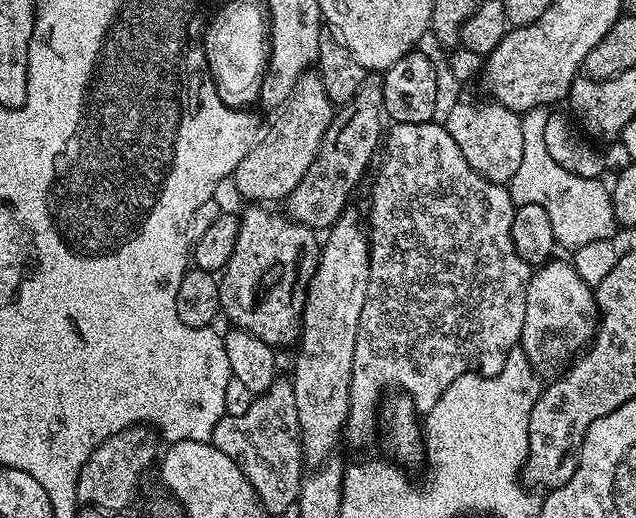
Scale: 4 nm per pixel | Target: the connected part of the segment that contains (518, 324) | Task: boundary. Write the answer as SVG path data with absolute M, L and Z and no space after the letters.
M429 122L429 123L427 123L427 124L392 124L392 125L391 125L391 127L389 127L389 128L388 128L388 129L387 129L387 132L386 132L386 147L385 147L385 148L384 148L384 149L383 149L383 152L384 152L384 161L382 161L382 162L381 162L381 164L380 164L380 169L378 169L378 170L377 170L377 172L376 172L376 181L374 181L374 182L373 182L373 184L372 184L372 201L370 201L370 202L369 202L369 204L368 204L368 216L367 216L367 212L366 212L366 231L367 231L367 233L368 233L368 243L369 243L369 246L368 246L368 249L369 249L369 250L370 250L370 266L371 266L371 267L372 267L372 273L371 273L371 274L370 274L370 286L369 286L369 287L368 287L368 293L367 293L367 294L366 294L366 302L365 302L365 303L364 303L364 305L363 305L363 306L362 306L362 318L361 318L361 319L360 319L360 321L359 321L359 322L358 322L358 330L357 330L357 331L356 331L356 345L355 345L355 346L354 346L354 358L353 358L353 359L352 359L352 385L351 385L351 386L350 386L350 402L349 402L349 403L348 403L348 421L347 421L347 422L346 422L346 423L344 423L344 435L343 435L343 439L344 439L344 440L345 440L345 441L346 441L346 444L349 444L349 446L350 446L350 447L352 447L352 448L364 448L364 447L366 447L366 446L367 446L367 444L368 444L368 443L370 443L370 442L371 442L371 440L372 440L372 439L374 439L374 438L375 438L375 436L376 436L376 428L377 428L377 436L378 436L378 413L379 413L379 412L380 412L380 411L381 411L381 408L382 408L382 399L381 399L381 400L380 400L380 395L382 395L382 394L383 394L383 392L384 392L384 391L386 391L386 390L387 390L387 388L396 388L396 389L392 389L392 390L399 390L399 391L400 391L400 392L401 392L401 393L403 393L403 395L406 395L406 396L408 396L408 397L410 397L410 398L411 398L411 399L412 399L412 401L413 401L413 402L414 402L414 406L415 406L415 407L416 407L416 411L417 411L417 413L420 413L420 414L428 414L428 413L431 413L431 410L432 410L432 407L433 407L433 406L434 406L434 402L438 402L438 398L442 398L442 394L443 394L443 393L444 393L444 391L446 391L446 389L447 389L447 388L448 388L448 387L449 387L449 386L450 386L450 382L454 382L454 378L462 378L462 374L466 374L466 373L467 373L467 372L475 372L475 373L476 373L476 375L478 375L478 376L497 376L497 375L498 375L498 373L499 373L499 372L500 372L500 371L501 371L501 370L502 370L502 366L506 366L506 358L507 358L507 357L508 357L508 355L510 355L510 354L511 354L511 353L512 353L512 352L513 352L513 350L514 350L514 349L516 349L516 347L518 347L518 345L519 345L519 343L520 343L520 335L521 335L521 334L522 334L522 322L526 322L526 290L527 290L527 289L528 289L528 283L529 283L529 282L530 282L530 278L531 278L531 277L532 277L532 273L533 273L533 269L532 269L532 268L531 268L531 267L530 267L530 265L528 265L528 263L526 263L526 262L525 262L525 260L523 260L523 259L522 259L522 258L518 258L518 250L514 250L514 238L513 238L513 237L512 237L512 227L513 227L513 226L514 226L514 214L515 214L515 213L516 213L516 209L517 209L517 205L515 205L515 204L513 204L513 203L512 203L512 195L510 195L510 193L508 193L508 190L507 190L507 187L505 187L505 185L503 185L503 184L495 184L495 183L494 183L494 182L490 182L490 181L489 181L489 180L487 180L487 179L486 179L486 178L482 178L482 174L478 174L478 173L477 173L477 172L476 172L476 171L474 171L474 169L473 169L473 168L472 168L472 167L471 167L471 166L470 166L470 162L466 162L466 158L462 158L462 150L458 150L458 142L454 142L454 138L450 138L450 134L449 134L449 133L448 133L448 130L447 130L447 128L445 128L445 127L444 127L444 125L443 125L443 123L440 123L440 122Z

